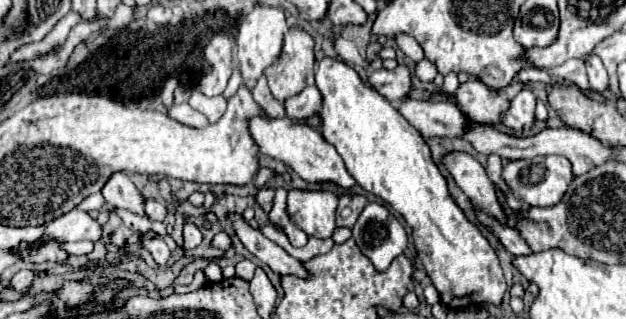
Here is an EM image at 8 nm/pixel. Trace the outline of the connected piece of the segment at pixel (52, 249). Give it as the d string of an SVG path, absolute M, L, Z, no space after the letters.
M42 236L40 240L44 240L46 244L42 244L40 248L36 248L36 250L28 250L28 244L20 244L18 246L18 250L22 250L20 252L20 258L22 260L26 260L26 262L44 262L44 260L50 260L50 262L60 262L60 260L66 260L66 252L64 250L60 250L58 248L58 242L54 242L50 236Z

